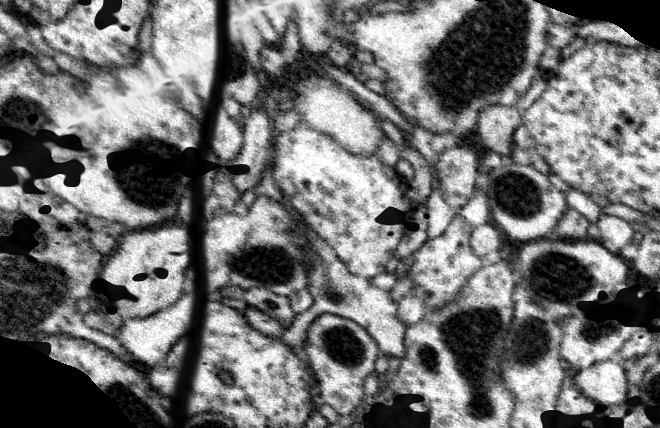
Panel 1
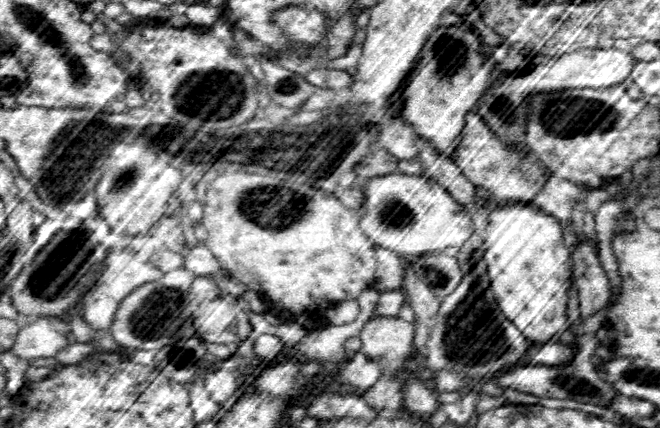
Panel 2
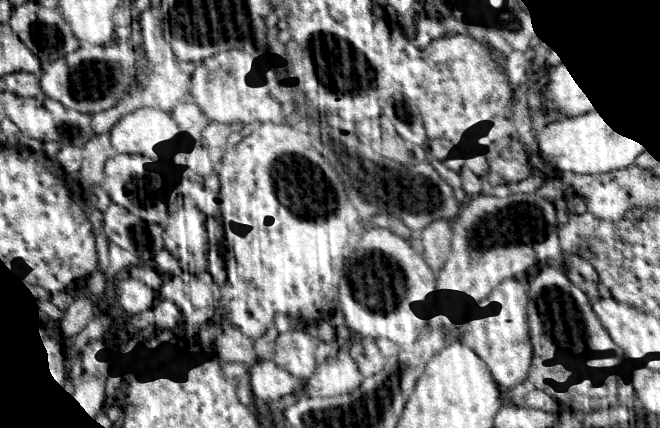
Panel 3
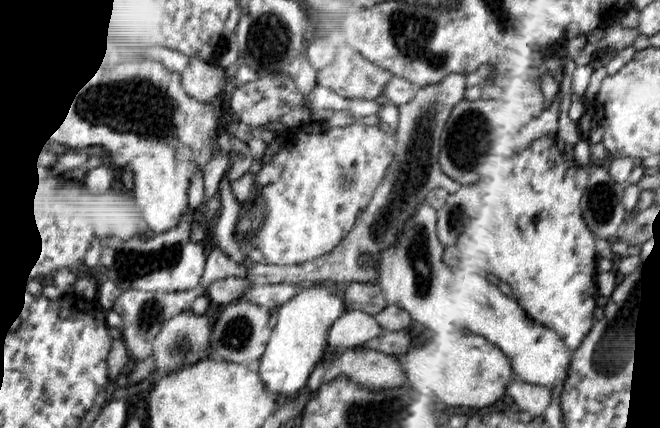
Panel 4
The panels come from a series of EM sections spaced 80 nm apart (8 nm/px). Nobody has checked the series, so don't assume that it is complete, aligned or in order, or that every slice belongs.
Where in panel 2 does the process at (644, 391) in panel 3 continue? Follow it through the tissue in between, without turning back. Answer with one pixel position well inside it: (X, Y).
(659, 79)

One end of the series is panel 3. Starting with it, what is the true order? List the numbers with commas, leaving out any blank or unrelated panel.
3, 2, 4, 1

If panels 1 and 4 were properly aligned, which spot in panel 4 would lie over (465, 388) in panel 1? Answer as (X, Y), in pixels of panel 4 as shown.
(465, 15)

